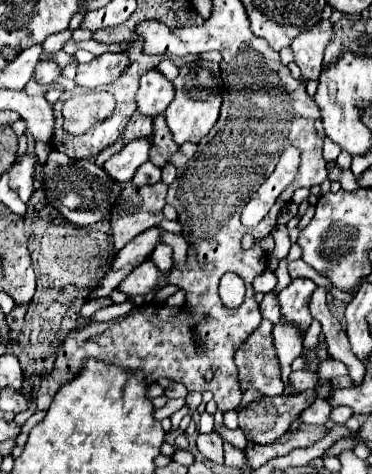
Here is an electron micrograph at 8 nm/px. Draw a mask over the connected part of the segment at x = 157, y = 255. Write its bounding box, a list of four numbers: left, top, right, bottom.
[150,243,174,277]

